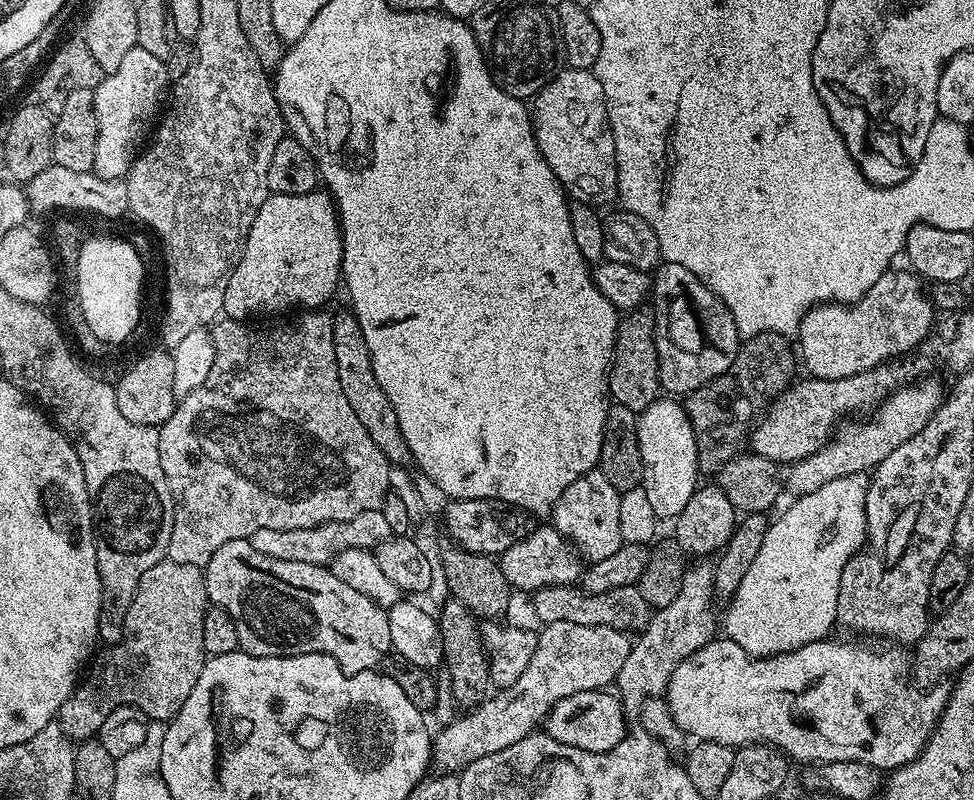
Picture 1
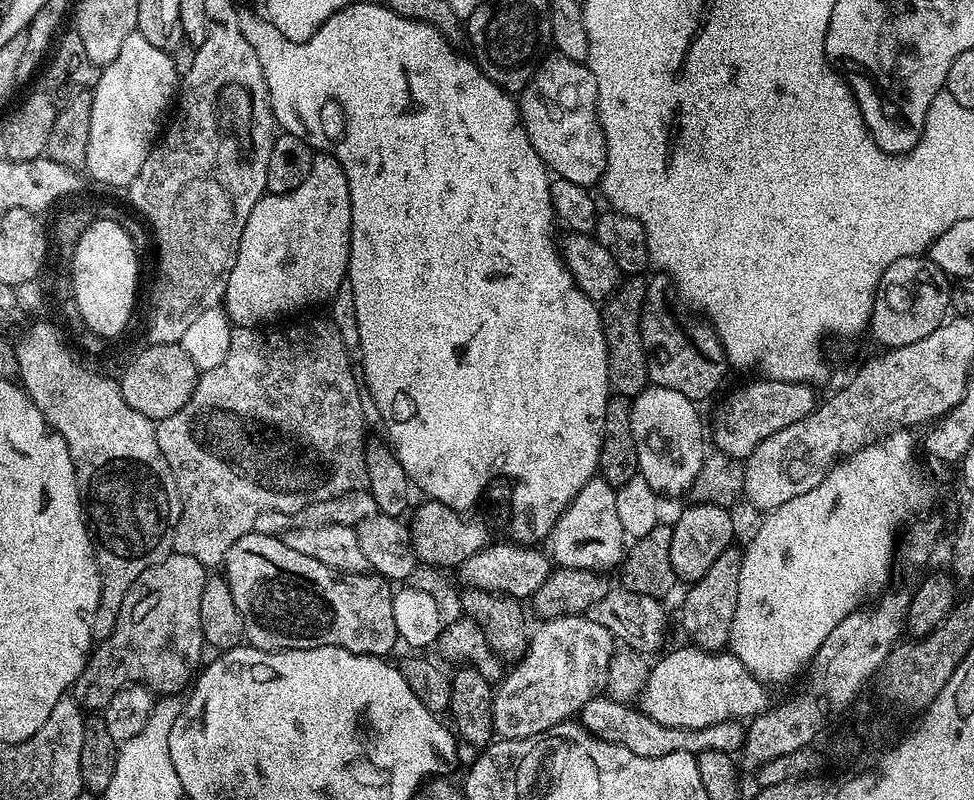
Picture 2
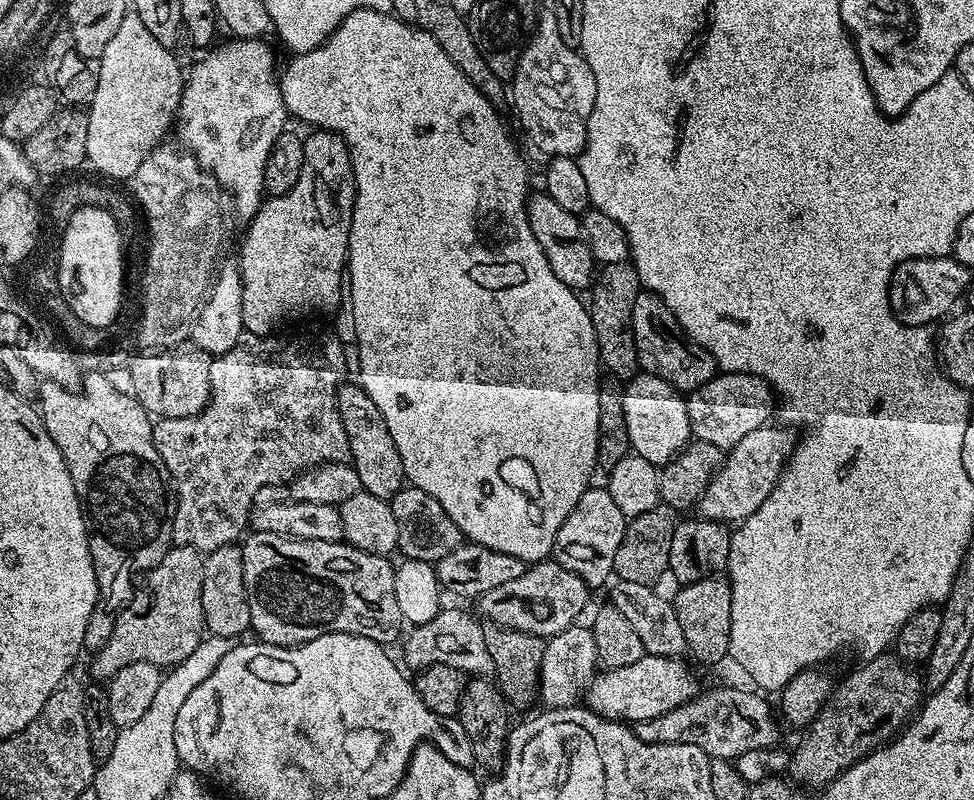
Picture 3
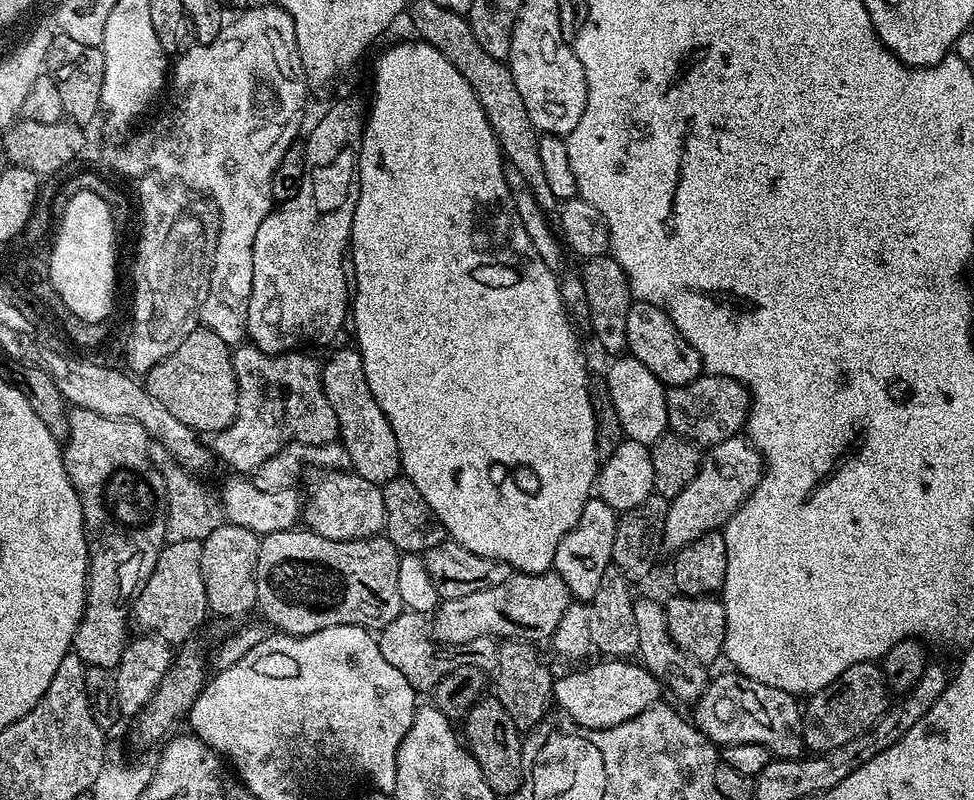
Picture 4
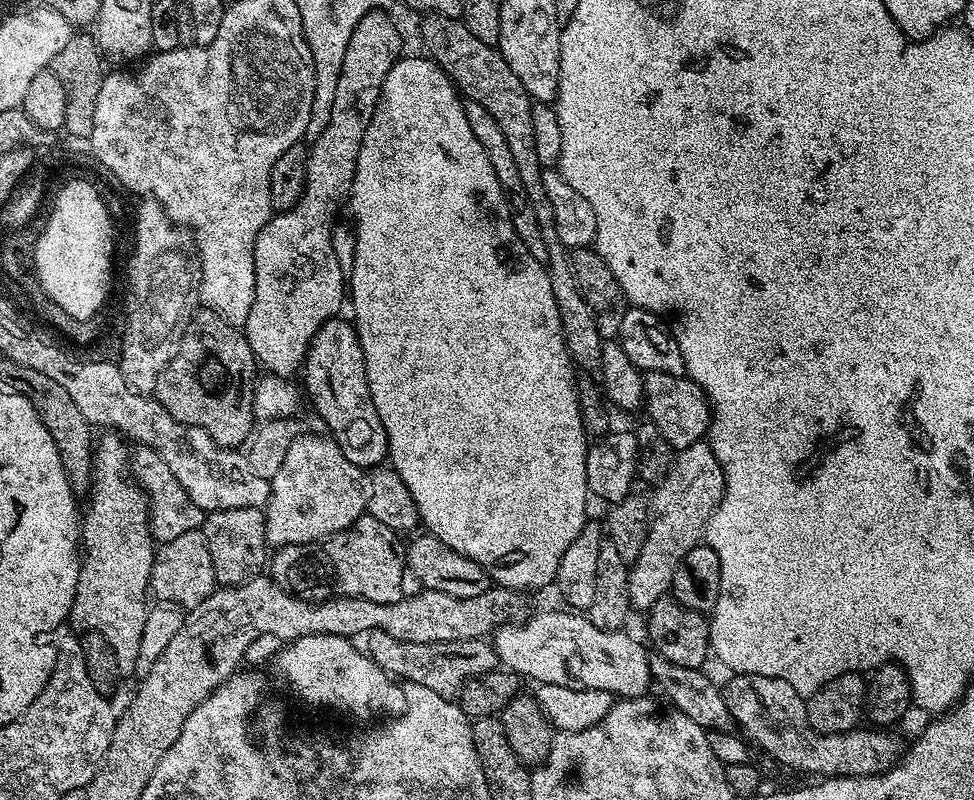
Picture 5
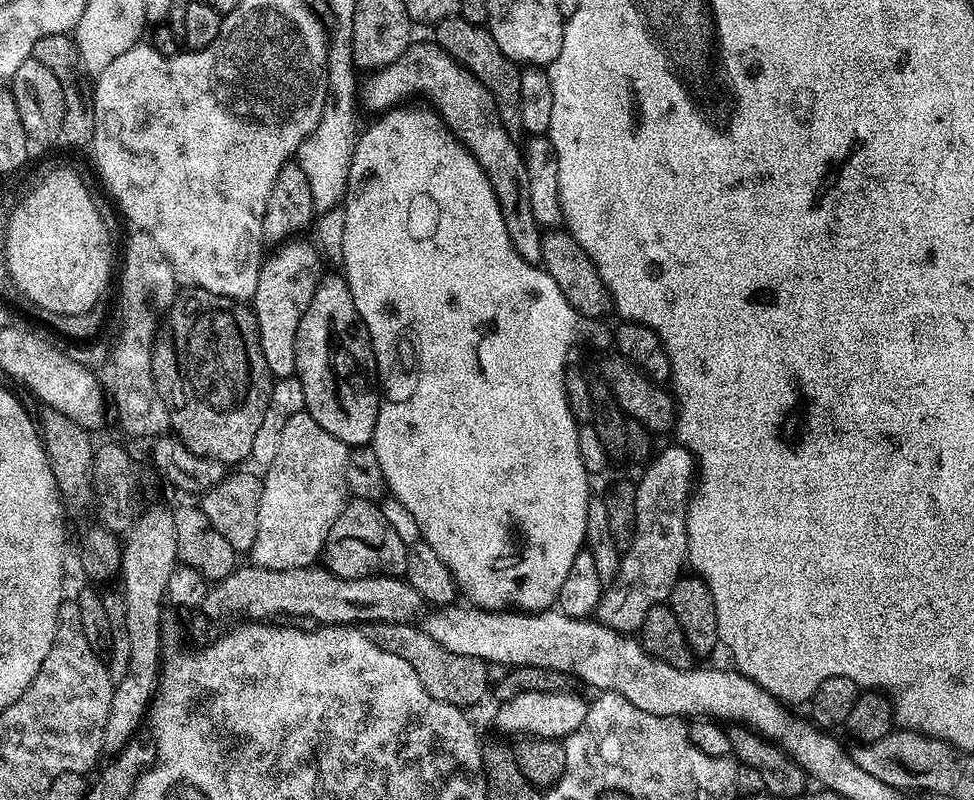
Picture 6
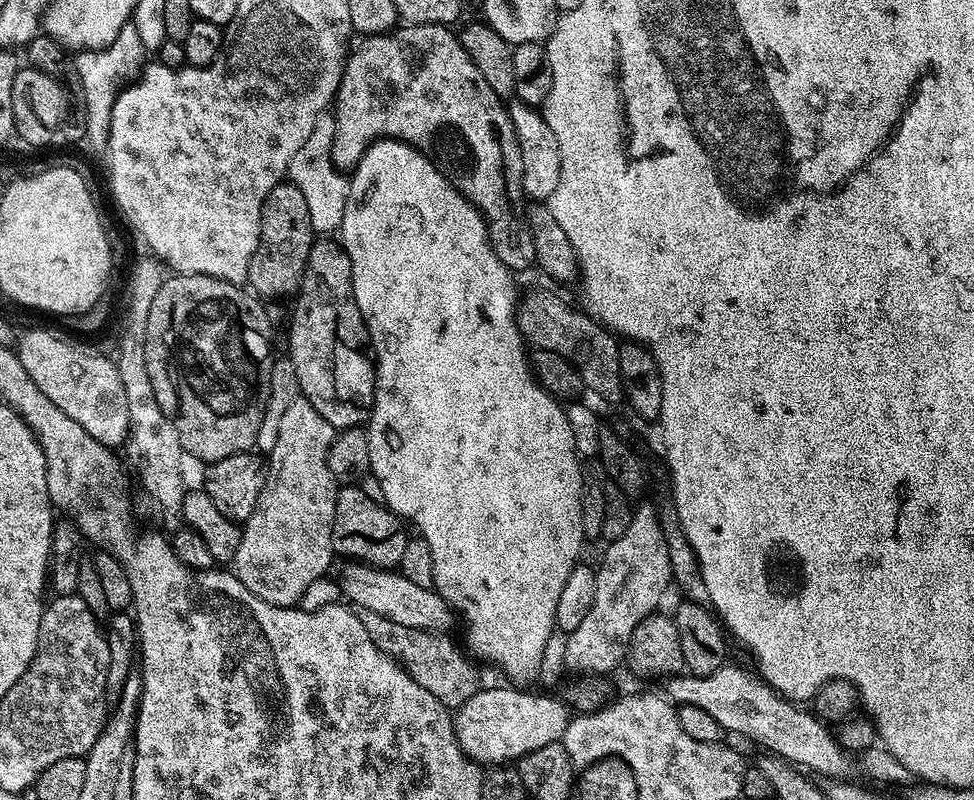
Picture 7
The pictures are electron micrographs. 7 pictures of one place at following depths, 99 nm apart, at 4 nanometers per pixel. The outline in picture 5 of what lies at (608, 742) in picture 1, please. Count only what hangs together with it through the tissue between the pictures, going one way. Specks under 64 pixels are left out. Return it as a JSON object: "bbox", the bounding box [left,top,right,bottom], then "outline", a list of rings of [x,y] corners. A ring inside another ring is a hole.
{"bbox":[723,674,904,778],"outline":[[[739,674],[723,685],[724,701],[732,714],[733,721],[744,727],[743,733],[759,748],[759,746],[780,764],[793,768],[796,772],[809,772],[812,778],[835,778],[837,776],[877,776],[880,772],[888,772],[901,759],[904,744],[888,730],[873,730],[868,726],[857,726],[850,732],[824,734],[808,727],[807,723],[796,724],[796,700],[798,694],[790,682],[782,682],[782,678],[766,678],[758,674]]]}

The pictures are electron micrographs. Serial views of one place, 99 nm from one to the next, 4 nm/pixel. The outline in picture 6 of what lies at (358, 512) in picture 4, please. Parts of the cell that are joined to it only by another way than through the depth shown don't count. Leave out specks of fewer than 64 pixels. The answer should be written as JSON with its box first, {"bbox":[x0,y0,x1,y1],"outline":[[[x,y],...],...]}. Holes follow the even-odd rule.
{"bbox":[250,411,350,570],"outline":[[[307,411],[294,414],[282,427],[281,444],[278,454],[262,476],[264,489],[262,502],[258,506],[258,534],[250,553],[251,563],[258,568],[290,570],[307,568],[321,559],[324,544],[328,541],[334,522],[348,505],[350,493],[346,486],[346,462],[349,445],[343,444],[334,434],[322,430],[318,422]]]}

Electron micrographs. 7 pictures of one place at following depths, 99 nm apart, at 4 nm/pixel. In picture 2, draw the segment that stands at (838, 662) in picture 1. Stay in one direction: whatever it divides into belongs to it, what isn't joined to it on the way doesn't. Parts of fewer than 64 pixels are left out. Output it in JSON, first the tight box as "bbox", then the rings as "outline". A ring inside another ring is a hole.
{"bbox":[639,646,770,728],"outline":[[[695,646],[676,648],[669,656],[661,655],[660,661],[653,663],[646,678],[643,692],[639,695],[639,707],[654,722],[662,722],[662,726],[675,728],[705,728],[714,726],[718,722],[727,720],[747,721],[761,712],[768,711],[770,701],[768,692],[764,689],[764,680],[759,676],[750,674],[746,666],[731,651],[707,652]]]}

